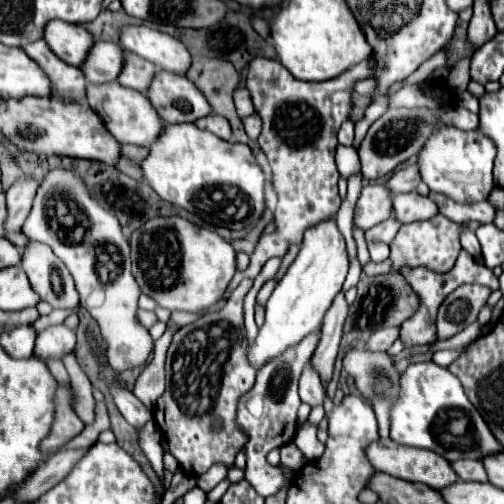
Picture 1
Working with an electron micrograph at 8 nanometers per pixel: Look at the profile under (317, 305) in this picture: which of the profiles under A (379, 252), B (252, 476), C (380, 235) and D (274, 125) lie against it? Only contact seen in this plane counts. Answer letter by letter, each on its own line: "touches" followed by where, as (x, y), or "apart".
A: apart
B: touches (285, 350)
C: apart
D: touches (308, 228)

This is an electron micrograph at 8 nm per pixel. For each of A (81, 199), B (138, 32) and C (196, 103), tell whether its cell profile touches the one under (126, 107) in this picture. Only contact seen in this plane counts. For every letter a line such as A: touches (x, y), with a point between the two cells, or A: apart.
A: apart
B: apart
C: touches (156, 109)

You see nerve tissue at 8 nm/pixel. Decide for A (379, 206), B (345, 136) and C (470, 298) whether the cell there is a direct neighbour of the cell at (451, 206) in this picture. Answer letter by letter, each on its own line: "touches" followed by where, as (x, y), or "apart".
A: apart
B: apart
C: apart

